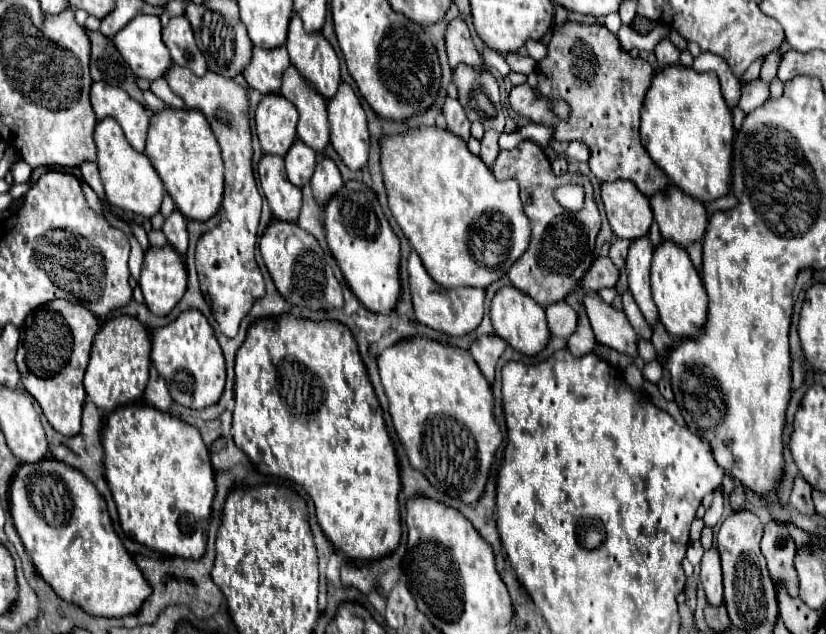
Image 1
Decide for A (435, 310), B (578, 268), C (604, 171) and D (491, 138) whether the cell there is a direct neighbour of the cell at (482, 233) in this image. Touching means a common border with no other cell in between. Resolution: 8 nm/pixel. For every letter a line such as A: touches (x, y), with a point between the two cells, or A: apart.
A: touches (436, 281)
B: touches (523, 212)
C: apart
D: touches (484, 162)

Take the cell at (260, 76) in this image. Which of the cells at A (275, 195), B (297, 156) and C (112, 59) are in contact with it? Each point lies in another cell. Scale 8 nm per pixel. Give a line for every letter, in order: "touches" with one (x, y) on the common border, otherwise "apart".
A: apart
B: apart
C: apart

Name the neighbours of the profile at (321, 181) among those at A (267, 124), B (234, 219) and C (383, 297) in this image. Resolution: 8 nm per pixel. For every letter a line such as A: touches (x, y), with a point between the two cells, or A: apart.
A: apart
B: apart
C: touches (332, 194)

